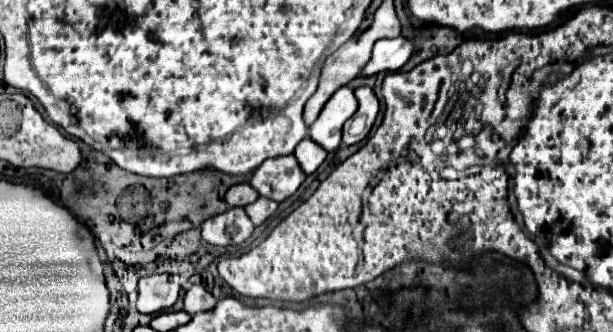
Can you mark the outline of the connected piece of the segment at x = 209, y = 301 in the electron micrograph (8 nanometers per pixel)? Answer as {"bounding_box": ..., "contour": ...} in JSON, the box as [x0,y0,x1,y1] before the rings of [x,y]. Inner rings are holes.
{"bounding_box":[185,285,217,315],"contour":[[[193,285],[185,295],[185,311],[189,315],[201,313],[201,311],[211,311],[215,307],[215,303],[217,303],[217,299],[203,285]]]}

